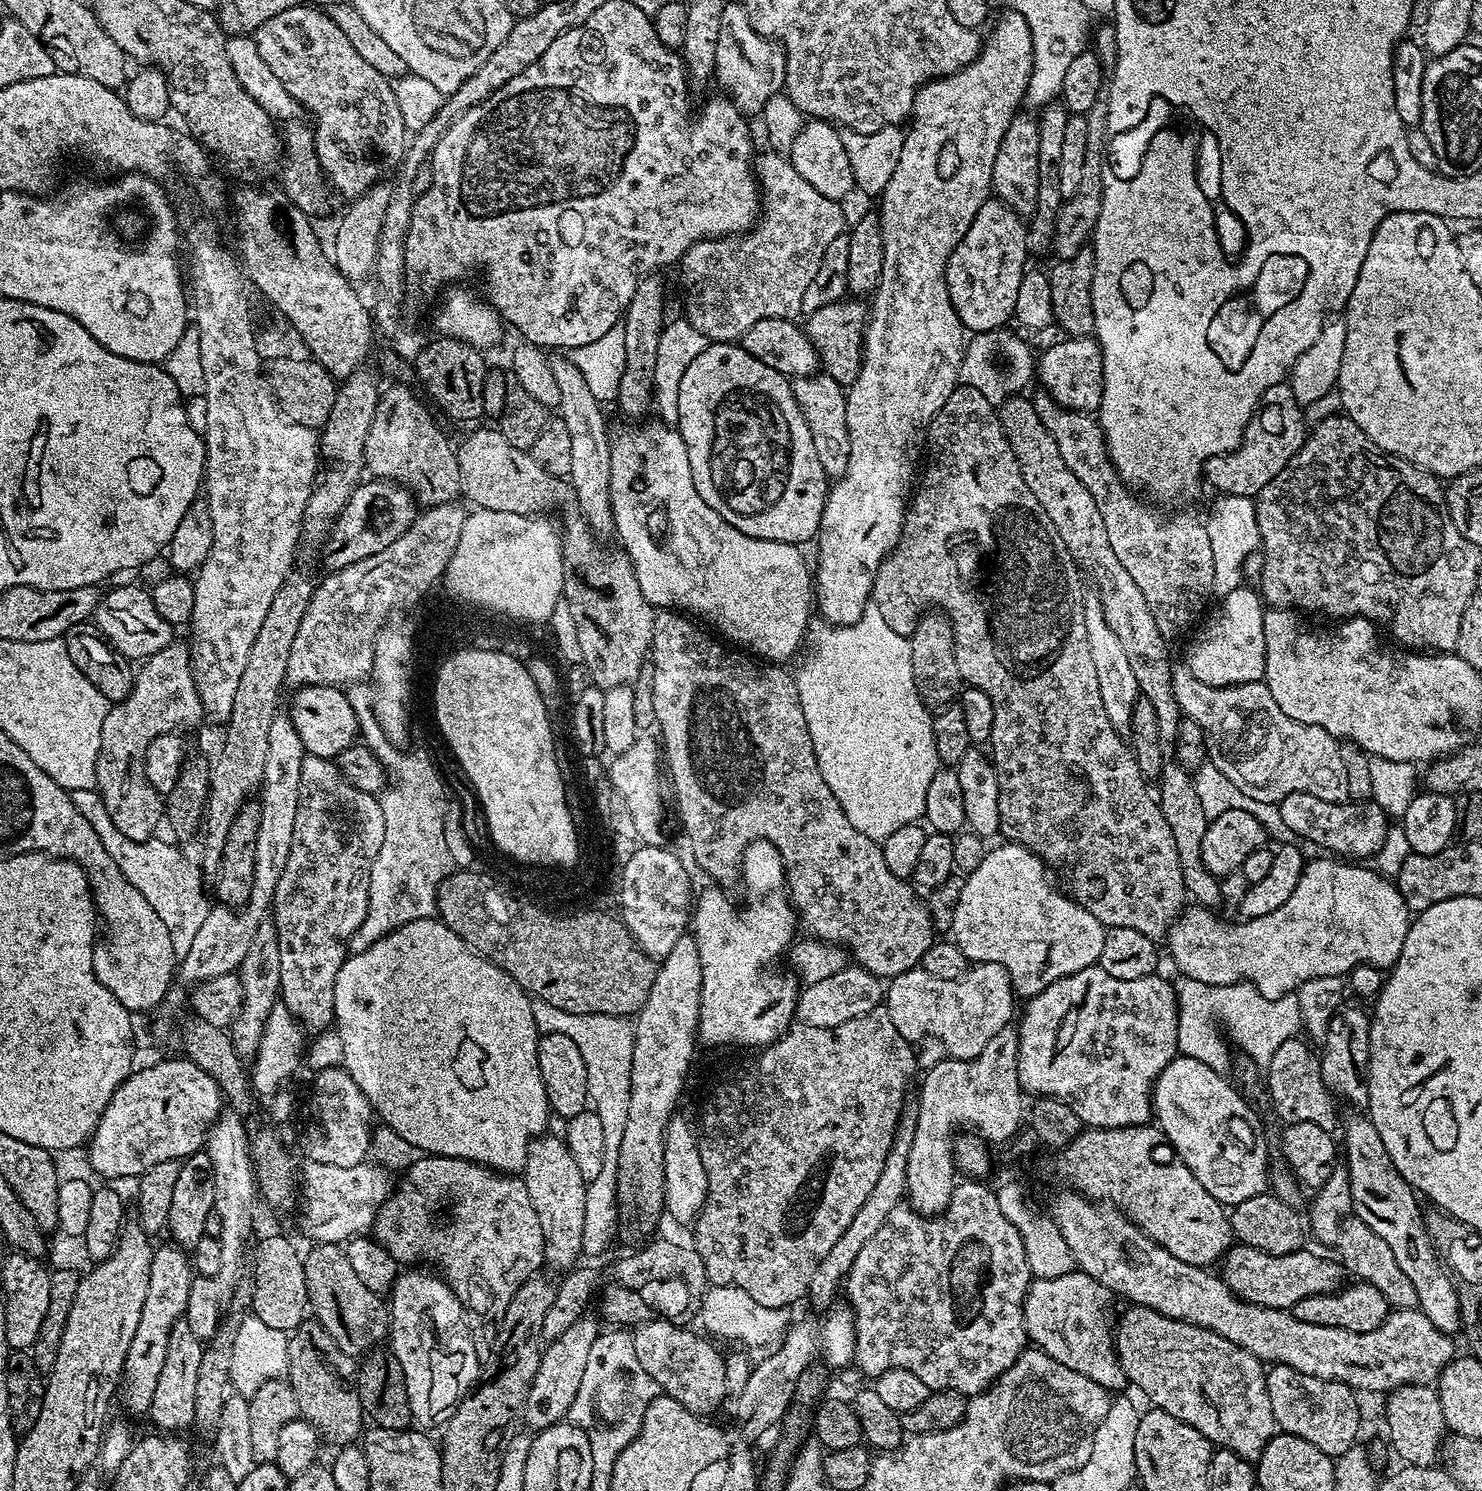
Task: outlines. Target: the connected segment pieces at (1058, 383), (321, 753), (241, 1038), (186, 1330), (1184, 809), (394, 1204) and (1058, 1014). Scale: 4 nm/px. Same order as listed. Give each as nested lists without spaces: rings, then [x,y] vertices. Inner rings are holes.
[[[1091,335],[1068,336],[1060,338],[1044,353],[1039,353],[1034,364],[1034,372],[1038,377],[1039,387],[1051,396],[1055,404],[1069,408],[1072,412],[1095,413],[1102,402],[1104,390],[1104,359],[1099,340]]]
[[[310,684],[295,689],[290,719],[305,753],[332,760],[339,752],[357,743],[360,723],[353,701],[348,701],[347,691],[331,684]]]
[[[270,916],[265,917],[258,924],[258,929],[251,938],[251,944],[246,955],[237,968],[236,975],[242,986],[243,1000],[232,1023],[229,1024],[228,1033],[235,1052],[242,1060],[255,1059],[266,1033],[268,1014],[277,1003],[281,982],[281,955],[278,949],[277,926]]]
[[[181,1318],[170,1332],[170,1346],[166,1346],[166,1363],[162,1374],[158,1374],[158,1386],[154,1386],[154,1398],[150,1417],[164,1434],[180,1434],[183,1428],[194,1425],[194,1394],[198,1387],[198,1370],[202,1367],[202,1358],[206,1344],[190,1330],[187,1319]]]
[[[1179,766],[1165,767],[1158,777],[1160,783],[1160,794],[1158,801],[1161,812],[1170,826],[1170,833],[1174,834],[1175,845],[1178,850],[1178,857],[1181,863],[1182,878],[1184,879],[1184,891],[1189,897],[1192,896],[1197,905],[1216,910],[1221,907],[1220,882],[1217,876],[1210,874],[1202,862],[1202,838],[1208,829],[1209,818],[1202,810],[1202,803],[1195,790],[1193,773],[1187,768]]]
[[[431,1154],[404,1168],[402,1175],[388,1200],[376,1211],[371,1235],[402,1266],[433,1264],[440,1268],[436,1270],[444,1283],[452,1287],[470,1321],[476,1357],[482,1362],[491,1361],[498,1347],[498,1325],[506,1314],[506,1306],[510,1306],[510,1298],[518,1294],[518,1286],[545,1267],[541,1223],[523,1179],[516,1174],[501,1174],[473,1160]]]
[[[1098,966],[1083,968],[1042,990],[1037,996],[1031,997],[1024,1008],[1024,1017],[1018,1023],[1018,1054],[1016,1055],[1017,1076],[1020,1079],[1021,1089],[1025,1093],[1036,1098],[1051,1098],[1066,1102],[1074,1114],[1078,1114],[1081,1125],[1088,1128],[1135,1128],[1144,1126],[1153,1119],[1154,1109],[1152,1107],[1152,1089],[1157,1078],[1162,1074],[1164,1067],[1171,1060],[1175,1060],[1177,1051],[1177,1032],[1179,1030],[1180,1010],[1177,1005],[1177,994],[1171,983],[1164,981],[1160,974],[1123,980],[1122,978],[1110,978],[1106,970]]]

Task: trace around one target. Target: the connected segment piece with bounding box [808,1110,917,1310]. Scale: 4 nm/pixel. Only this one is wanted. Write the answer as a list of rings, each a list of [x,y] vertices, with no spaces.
[[[906,1110],[901,1113],[900,1120],[896,1125],[895,1136],[891,1142],[891,1148],[887,1152],[886,1161],[882,1166],[882,1174],[878,1176],[878,1181],[874,1184],[874,1190],[870,1190],[870,1195],[864,1201],[863,1206],[854,1216],[850,1226],[843,1232],[843,1237],[834,1242],[830,1248],[830,1254],[815,1268],[813,1277],[808,1287],[808,1300],[816,1308],[829,1309],[833,1302],[838,1286],[843,1283],[849,1270],[853,1266],[858,1251],[862,1246],[871,1243],[875,1236],[885,1224],[900,1198],[905,1197],[907,1191],[906,1166],[909,1162],[910,1146],[913,1145],[914,1130],[917,1129],[916,1115],[913,1111]]]

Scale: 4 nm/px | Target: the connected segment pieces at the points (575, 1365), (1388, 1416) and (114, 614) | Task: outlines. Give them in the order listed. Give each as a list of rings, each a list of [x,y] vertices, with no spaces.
[[[585,1314],[581,1320],[574,1322],[574,1326],[568,1327],[563,1334],[558,1334],[558,1338],[547,1341],[546,1347],[541,1351],[538,1374],[534,1374],[534,1382],[528,1391],[522,1413],[523,1423],[525,1420],[532,1430],[559,1424],[571,1413],[578,1386],[582,1386],[582,1373],[586,1371],[590,1350],[602,1331],[601,1321],[597,1320],[591,1320],[591,1315]]]
[[[1404,1384],[1387,1393],[1384,1404],[1384,1420],[1388,1423],[1388,1440],[1401,1456],[1405,1465],[1413,1468],[1430,1468],[1437,1463],[1438,1441],[1445,1435],[1442,1406],[1438,1402],[1435,1387],[1426,1384]]]
[[[124,584],[121,588],[114,589],[109,596],[107,593],[96,608],[94,624],[99,635],[132,662],[147,660],[174,640],[174,627],[158,614],[151,591],[147,587],[139,588],[136,584]]]

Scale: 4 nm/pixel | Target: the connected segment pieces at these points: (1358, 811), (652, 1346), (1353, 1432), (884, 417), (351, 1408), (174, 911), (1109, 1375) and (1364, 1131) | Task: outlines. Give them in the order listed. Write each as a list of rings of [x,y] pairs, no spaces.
[[[1290,793],[1279,802],[1282,818],[1295,834],[1295,837],[1321,844],[1321,849],[1340,858],[1364,858],[1372,856],[1384,844],[1388,836],[1390,817],[1375,802],[1322,801],[1312,794]]]
[[[650,1320],[641,1323],[635,1329],[632,1336],[634,1342],[634,1352],[638,1357],[638,1362],[641,1363],[642,1368],[646,1370],[646,1374],[654,1379],[661,1391],[676,1401],[682,1403],[686,1410],[690,1410],[696,1416],[709,1417],[712,1413],[729,1395],[730,1389],[727,1386],[726,1370],[722,1352],[718,1352],[705,1335],[698,1335],[691,1332],[688,1328],[679,1328],[679,1323],[671,1320]]]
[[[1273,1363],[1266,1372],[1266,1390],[1270,1394],[1270,1410],[1274,1410],[1274,1418],[1276,1419],[1276,1426],[1280,1432],[1288,1432],[1292,1436],[1298,1438],[1306,1438],[1306,1442],[1310,1442],[1310,1446],[1318,1446],[1318,1450],[1322,1450],[1322,1454],[1337,1458],[1346,1454],[1351,1447],[1358,1444],[1358,1438],[1356,1435],[1360,1432],[1360,1408],[1356,1405],[1357,1393],[1353,1389],[1349,1388],[1347,1384],[1339,1384],[1337,1380],[1323,1380],[1317,1376],[1311,1376],[1310,1374],[1302,1374],[1298,1370],[1294,1370],[1290,1366],[1285,1364]]]
[[[1005,11],[1004,17],[997,22],[996,25],[991,25],[992,33],[986,36],[983,41],[980,56],[973,62],[973,64],[966,65],[962,71],[956,72],[952,76],[943,76],[941,80],[930,80],[928,83],[923,84],[920,87],[918,94],[916,95],[915,106],[912,108],[912,114],[910,117],[910,125],[912,129],[907,129],[904,132],[904,145],[902,146],[902,158],[898,158],[898,166],[894,170],[894,174],[890,174],[890,182],[886,182],[882,195],[879,197],[878,203],[880,203],[880,209],[878,209],[878,215],[880,217],[880,233],[882,234],[882,274],[880,275],[880,281],[876,287],[874,295],[871,297],[872,304],[870,303],[870,311],[868,313],[868,319],[864,326],[864,354],[860,358],[860,369],[856,375],[855,380],[846,388],[846,426],[848,427],[848,433],[850,434],[850,454],[848,455],[848,465],[844,471],[843,476],[839,477],[829,487],[828,497],[824,499],[824,509],[822,510],[822,518],[820,519],[820,531],[816,533],[814,537],[814,545],[816,544],[816,564],[814,560],[814,608],[817,613],[821,612],[825,616],[827,623],[832,626],[839,626],[841,624],[853,624],[858,622],[858,618],[862,618],[864,608],[871,601],[872,587],[874,586],[874,578],[878,574],[881,564],[884,563],[887,556],[894,551],[898,538],[902,534],[902,526],[904,525],[904,513],[910,503],[910,493],[914,488],[914,477],[918,472],[918,464],[916,468],[916,451],[921,451],[922,445],[926,440],[926,433],[928,430],[928,423],[932,420],[932,415],[942,406],[942,402],[946,402],[946,398],[950,398],[952,391],[958,386],[959,381],[959,368],[962,366],[962,358],[964,357],[964,350],[966,347],[966,329],[964,323],[958,318],[958,314],[954,310],[954,306],[950,302],[950,294],[946,290],[946,282],[944,281],[944,271],[946,270],[946,262],[950,258],[950,254],[954,250],[954,246],[958,246],[958,242],[962,238],[962,234],[966,234],[966,230],[970,230],[970,222],[974,222],[974,218],[978,214],[978,210],[982,210],[982,206],[986,201],[990,199],[990,193],[992,192],[992,175],[994,174],[994,158],[998,154],[998,146],[1002,142],[1002,138],[1006,134],[1006,130],[1010,126],[1010,122],[1018,115],[1018,111],[1024,102],[1024,91],[1026,86],[1030,82],[1030,70],[1032,69],[1032,39],[1030,38],[1030,26],[1026,26],[1025,20],[1017,12]]]
[[[305,1318],[296,1331],[288,1337],[288,1374],[287,1381],[298,1398],[300,1416],[316,1427],[325,1445],[336,1444],[337,1449],[355,1445],[366,1428],[364,1407],[358,1398],[353,1381],[348,1380],[336,1368],[324,1361],[316,1340],[324,1336],[324,1327],[315,1318]]]
[[[95,788],[74,790],[71,794],[78,814],[82,814],[86,822],[90,822],[90,826],[106,846],[118,870],[122,870],[125,878],[140,891],[142,898],[146,898],[146,902],[154,906],[154,914],[158,914],[166,930],[170,930],[170,946],[174,946],[174,954],[177,958],[182,958],[194,943],[194,937],[198,935],[202,922],[206,922],[206,914],[210,907],[208,896],[204,893],[206,880],[202,875],[201,865],[197,861],[196,864],[192,860],[184,861],[184,856],[175,848],[177,847],[175,843],[167,844],[166,841],[160,840],[161,838],[142,842],[126,838],[122,830],[114,826],[114,818],[110,818]]]
[[[1079,1270],[1070,1271],[1049,1280],[1033,1279],[1029,1283],[1027,1294],[1024,1295],[1024,1328],[1028,1332],[1029,1341],[1039,1351],[1062,1362],[1062,1366],[1098,1382],[1098,1386],[1109,1390],[1120,1388],[1126,1384],[1126,1377],[1120,1360],[1116,1356],[1113,1321],[1108,1321],[1108,1316],[1104,1313],[1104,1307],[1111,1300],[1114,1300],[1114,1294],[1109,1288],[1090,1278],[1090,1274]]]
[[[1367,1115],[1349,1118],[1344,1128],[1344,1140],[1342,1136],[1342,1160],[1350,1178],[1350,1198],[1355,1219],[1366,1222],[1366,1226],[1370,1226],[1370,1230],[1374,1230],[1374,1234],[1378,1234],[1378,1238],[1382,1238],[1386,1246],[1394,1250],[1394,1258],[1402,1274],[1414,1282],[1419,1311],[1424,1312],[1440,1332],[1456,1334],[1462,1328],[1462,1298],[1452,1285],[1453,1277],[1442,1263],[1441,1253],[1424,1228],[1422,1208],[1416,1205],[1417,1193],[1405,1182],[1402,1174],[1398,1174],[1390,1154],[1386,1154],[1386,1146],[1382,1146],[1382,1138],[1378,1138],[1378,1130],[1374,1130]]]

